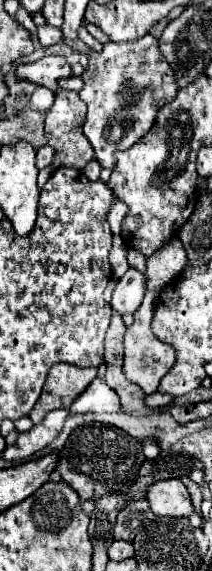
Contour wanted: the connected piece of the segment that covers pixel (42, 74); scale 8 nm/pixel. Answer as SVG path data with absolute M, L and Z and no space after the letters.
M46 56L42 60L38 60L38 62L32 62L32 64L20 64L16 68L16 76L20 80L28 80L32 84L56 90L58 80L72 76L72 70L70 70L70 64L66 62L66 58Z

